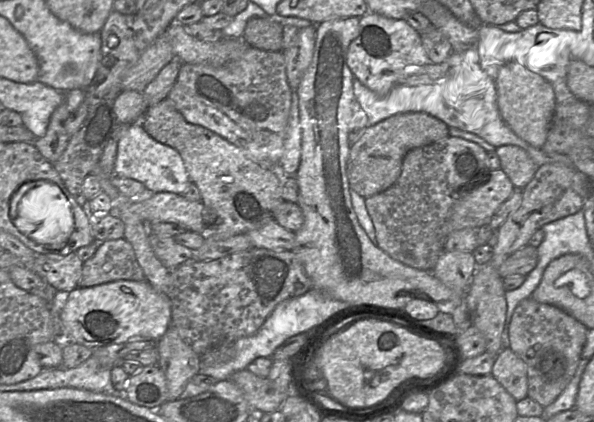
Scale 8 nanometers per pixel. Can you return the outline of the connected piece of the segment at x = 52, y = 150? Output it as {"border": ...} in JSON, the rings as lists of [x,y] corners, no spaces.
{"border":[[[65,103],[53,113],[46,135],[35,140],[35,147],[47,161],[55,167],[56,162],[63,156],[71,136],[67,130],[67,119],[71,116]]]}

